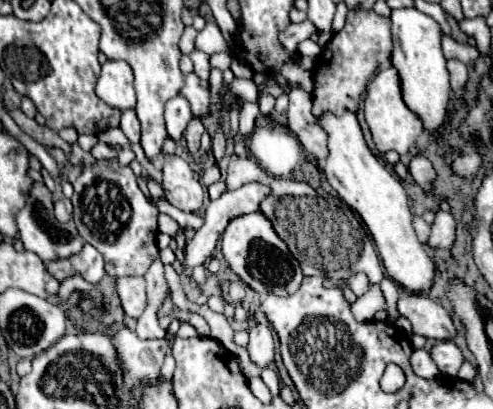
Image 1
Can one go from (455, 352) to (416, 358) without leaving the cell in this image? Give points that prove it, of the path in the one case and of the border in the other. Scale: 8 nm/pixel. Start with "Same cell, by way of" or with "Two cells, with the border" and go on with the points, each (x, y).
Two cells, with the border (429, 348), (431, 357), (433, 357), (433, 361), (437, 364), (438, 370), (442, 371), (442, 374)

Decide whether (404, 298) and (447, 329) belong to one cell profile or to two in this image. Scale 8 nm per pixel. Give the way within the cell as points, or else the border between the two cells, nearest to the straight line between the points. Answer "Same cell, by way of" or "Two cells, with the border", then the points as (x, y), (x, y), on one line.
Same cell, by way of (448, 325)

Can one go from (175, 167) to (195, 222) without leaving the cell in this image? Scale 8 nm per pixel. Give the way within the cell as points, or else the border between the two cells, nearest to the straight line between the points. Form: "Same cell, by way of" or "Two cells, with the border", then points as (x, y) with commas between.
Two cells, with the border (165, 198), (171, 205), (173, 205), (173, 207), (177, 207), (177, 209), (180, 209), (185, 213), (198, 214)

